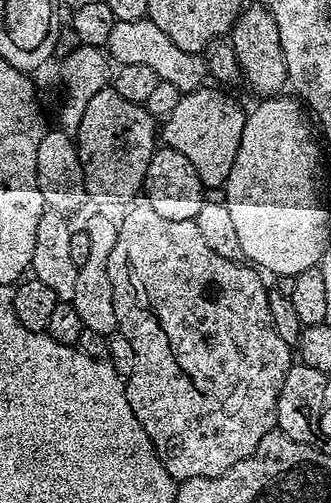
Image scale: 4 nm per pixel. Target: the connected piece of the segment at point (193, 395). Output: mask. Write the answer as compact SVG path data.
M146 203L139 204L133 204L128 210L133 209L124 218L119 218L114 251L110 251L108 256L110 287L114 287L114 311L118 331L126 339L130 339L130 344L134 346L134 371L127 377L124 387L126 399L130 399L130 411L134 411L138 423L142 423L146 435L150 435L158 459L162 459L162 467L166 467L168 474L177 483L199 477L220 477L230 471L234 463L242 463L242 459L249 457L258 447L258 443L262 443L262 439L266 439L266 435L276 429L278 391L282 391L286 371L290 371L294 364L294 349L279 337L278 330L274 327L274 319L270 315L269 286L264 286L265 278L251 264L222 259L222 255L217 255L203 241L195 221L162 219L162 215L154 211L154 207Z

